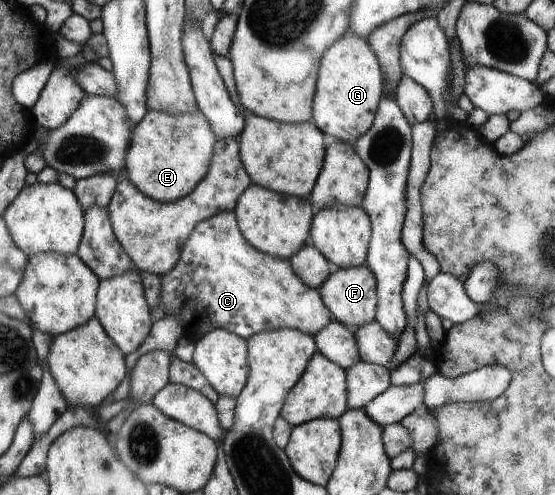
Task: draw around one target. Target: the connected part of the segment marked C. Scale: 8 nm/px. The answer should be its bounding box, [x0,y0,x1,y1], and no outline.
[160,211,334,339]

